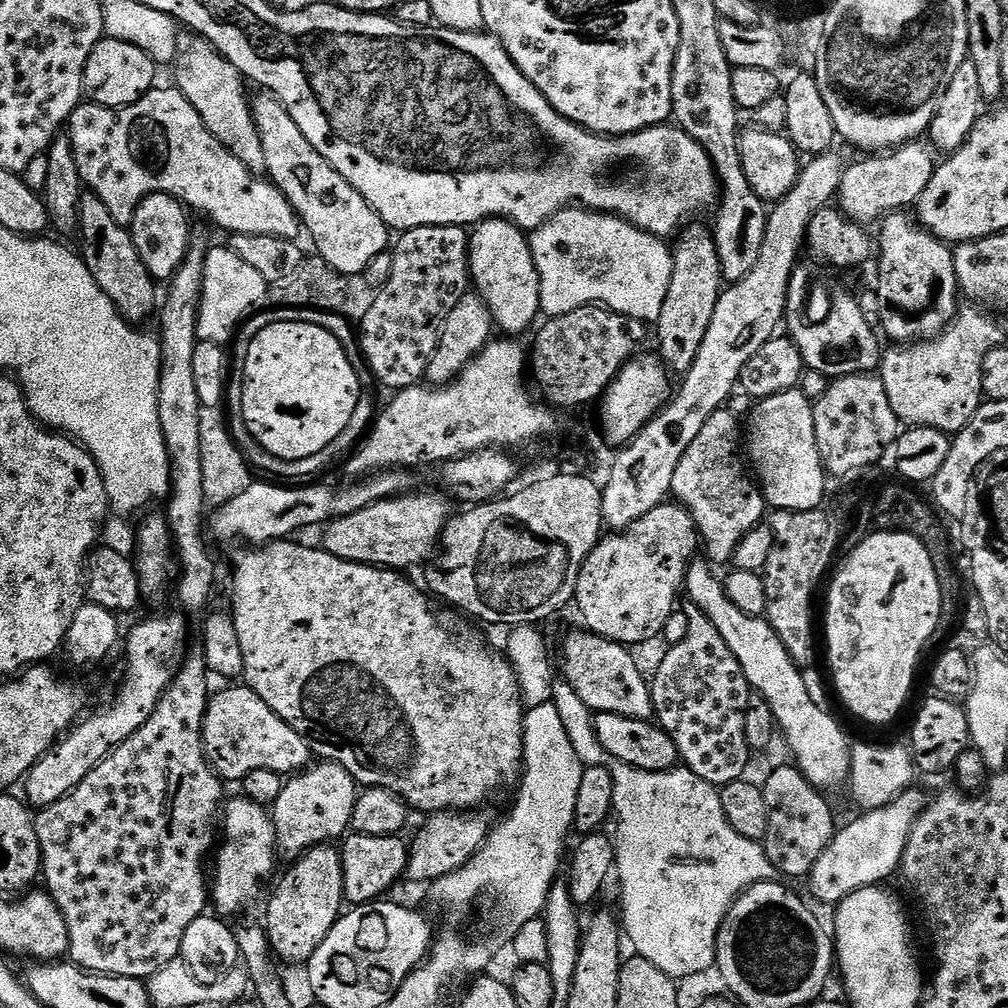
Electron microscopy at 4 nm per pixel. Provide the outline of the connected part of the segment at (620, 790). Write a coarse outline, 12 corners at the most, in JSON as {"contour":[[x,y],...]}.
{"contour":[[561,706],[585,768],[614,780],[614,872],[635,955],[713,971],[750,886],[779,881],[719,787],[602,750]]}

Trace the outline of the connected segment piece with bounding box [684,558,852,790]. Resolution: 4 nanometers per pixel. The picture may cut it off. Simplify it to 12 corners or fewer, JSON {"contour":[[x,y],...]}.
{"contour":[[707,559],[684,579],[815,788],[852,766],[839,722],[767,619],[742,613]]}

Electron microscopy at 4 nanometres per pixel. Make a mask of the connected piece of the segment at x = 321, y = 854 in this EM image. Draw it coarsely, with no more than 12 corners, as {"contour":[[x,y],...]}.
{"contour":[[340,848],[293,864],[262,920],[279,959],[304,966],[346,904]]}

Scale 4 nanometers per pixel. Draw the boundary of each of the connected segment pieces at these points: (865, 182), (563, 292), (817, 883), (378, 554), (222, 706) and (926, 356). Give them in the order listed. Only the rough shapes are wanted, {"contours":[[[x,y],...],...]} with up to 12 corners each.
{"contours":[[[924,142],[849,163],[838,207],[861,226],[908,210],[938,163]],[[560,209],[531,233],[545,317],[594,304],[655,322],[672,248]],[[926,796],[841,827],[806,883],[835,906],[897,875]],[[413,490],[337,516],[324,551],[408,570],[437,551],[444,494]],[[247,686],[209,699],[204,753],[221,780],[303,772],[312,748]],[[961,307],[892,346],[878,375],[901,425],[955,434],[980,408],[995,315]]]}

